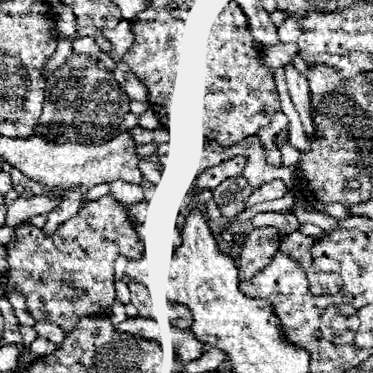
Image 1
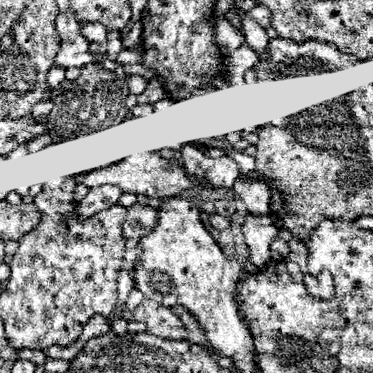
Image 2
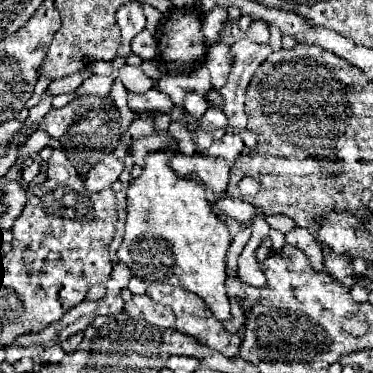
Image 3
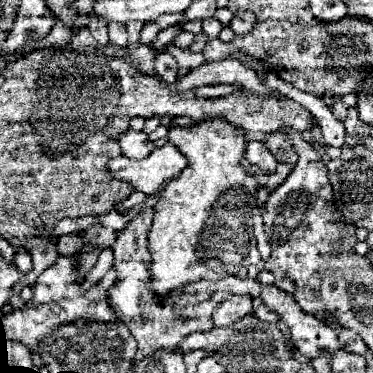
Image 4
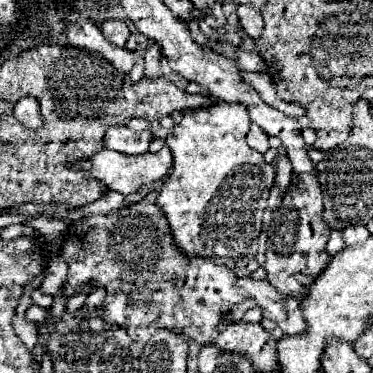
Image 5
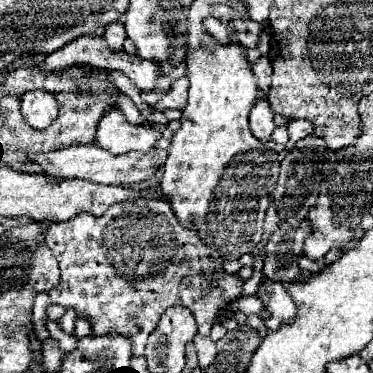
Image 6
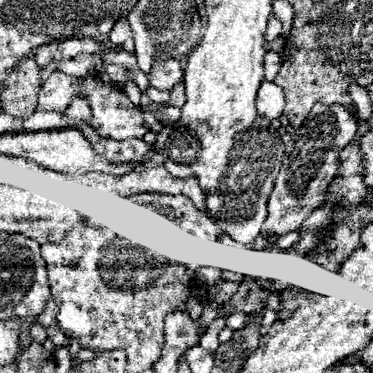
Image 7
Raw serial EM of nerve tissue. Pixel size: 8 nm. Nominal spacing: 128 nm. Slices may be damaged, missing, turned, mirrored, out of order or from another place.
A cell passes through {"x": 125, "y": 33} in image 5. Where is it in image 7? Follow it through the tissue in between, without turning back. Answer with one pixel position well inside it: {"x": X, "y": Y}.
{"x": 122, "y": 31}

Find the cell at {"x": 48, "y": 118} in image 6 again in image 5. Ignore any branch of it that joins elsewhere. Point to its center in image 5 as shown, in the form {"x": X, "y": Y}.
{"x": 27, "y": 111}

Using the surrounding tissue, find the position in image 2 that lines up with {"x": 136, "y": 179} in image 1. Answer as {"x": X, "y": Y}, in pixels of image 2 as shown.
{"x": 151, "y": 195}

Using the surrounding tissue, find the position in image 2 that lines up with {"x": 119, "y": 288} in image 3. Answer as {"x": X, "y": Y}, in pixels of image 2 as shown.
{"x": 122, "y": 300}

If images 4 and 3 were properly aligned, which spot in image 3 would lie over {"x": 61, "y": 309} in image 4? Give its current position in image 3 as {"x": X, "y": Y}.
{"x": 311, "y": 309}

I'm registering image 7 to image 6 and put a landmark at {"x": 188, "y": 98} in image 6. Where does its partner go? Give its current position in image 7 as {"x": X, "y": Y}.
{"x": 192, "y": 88}

